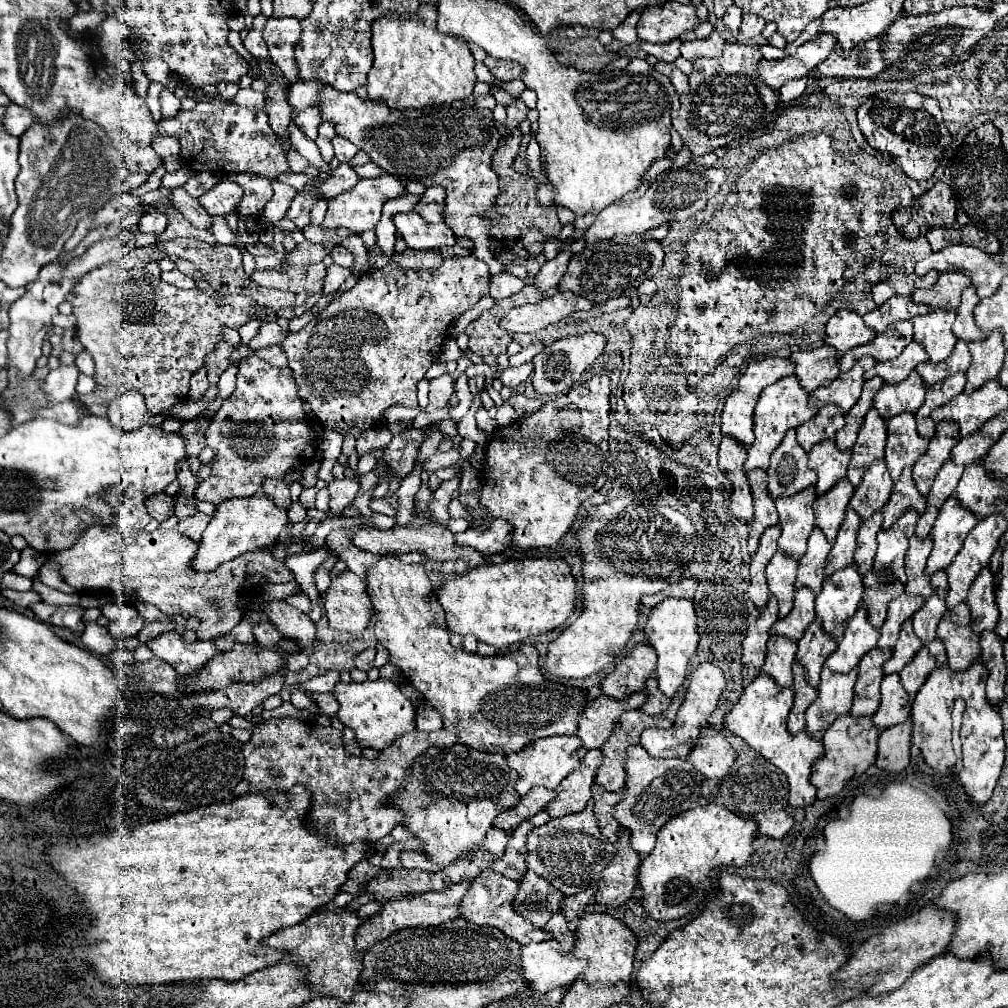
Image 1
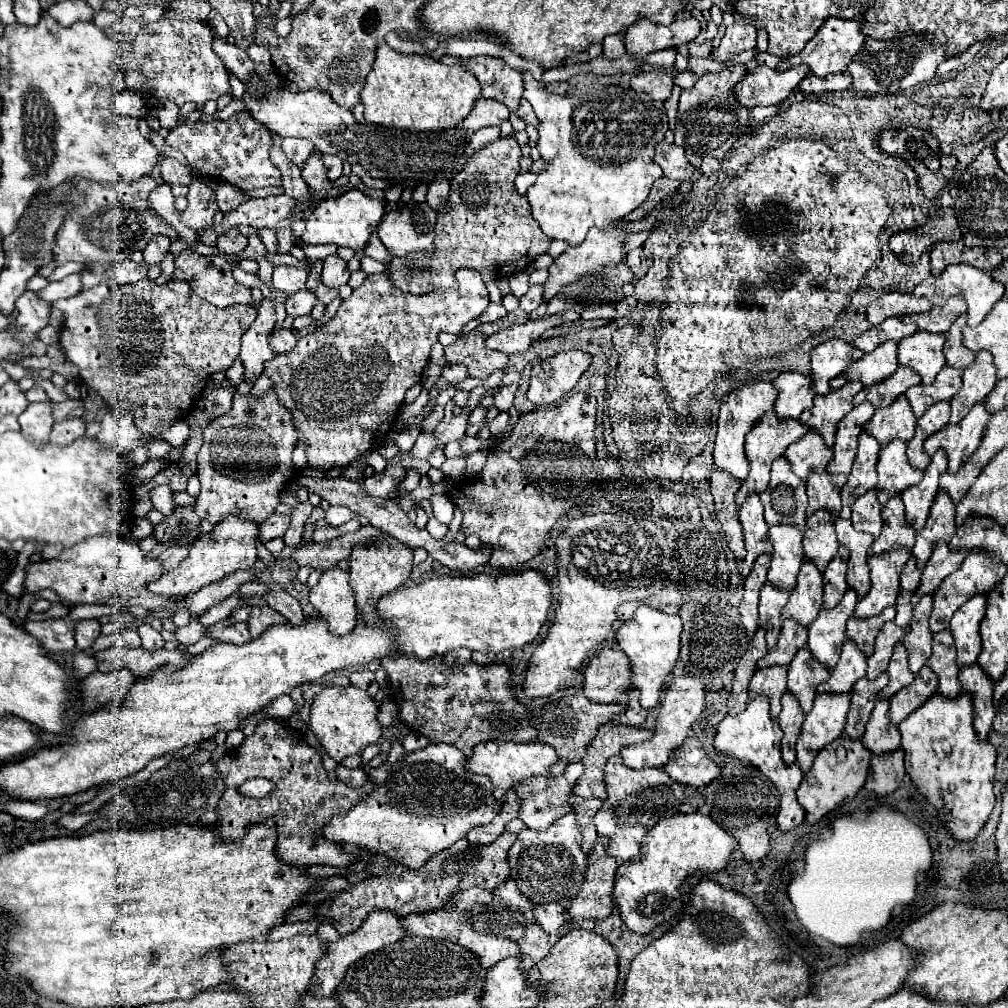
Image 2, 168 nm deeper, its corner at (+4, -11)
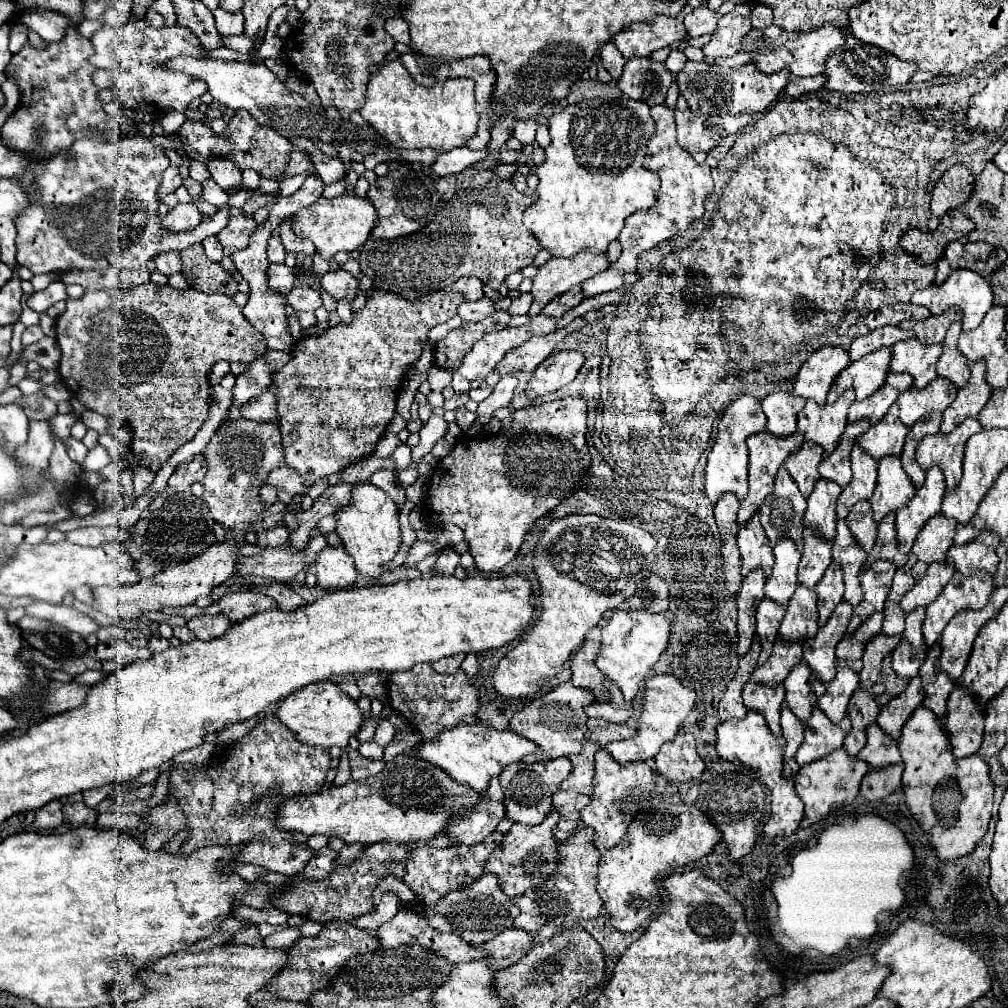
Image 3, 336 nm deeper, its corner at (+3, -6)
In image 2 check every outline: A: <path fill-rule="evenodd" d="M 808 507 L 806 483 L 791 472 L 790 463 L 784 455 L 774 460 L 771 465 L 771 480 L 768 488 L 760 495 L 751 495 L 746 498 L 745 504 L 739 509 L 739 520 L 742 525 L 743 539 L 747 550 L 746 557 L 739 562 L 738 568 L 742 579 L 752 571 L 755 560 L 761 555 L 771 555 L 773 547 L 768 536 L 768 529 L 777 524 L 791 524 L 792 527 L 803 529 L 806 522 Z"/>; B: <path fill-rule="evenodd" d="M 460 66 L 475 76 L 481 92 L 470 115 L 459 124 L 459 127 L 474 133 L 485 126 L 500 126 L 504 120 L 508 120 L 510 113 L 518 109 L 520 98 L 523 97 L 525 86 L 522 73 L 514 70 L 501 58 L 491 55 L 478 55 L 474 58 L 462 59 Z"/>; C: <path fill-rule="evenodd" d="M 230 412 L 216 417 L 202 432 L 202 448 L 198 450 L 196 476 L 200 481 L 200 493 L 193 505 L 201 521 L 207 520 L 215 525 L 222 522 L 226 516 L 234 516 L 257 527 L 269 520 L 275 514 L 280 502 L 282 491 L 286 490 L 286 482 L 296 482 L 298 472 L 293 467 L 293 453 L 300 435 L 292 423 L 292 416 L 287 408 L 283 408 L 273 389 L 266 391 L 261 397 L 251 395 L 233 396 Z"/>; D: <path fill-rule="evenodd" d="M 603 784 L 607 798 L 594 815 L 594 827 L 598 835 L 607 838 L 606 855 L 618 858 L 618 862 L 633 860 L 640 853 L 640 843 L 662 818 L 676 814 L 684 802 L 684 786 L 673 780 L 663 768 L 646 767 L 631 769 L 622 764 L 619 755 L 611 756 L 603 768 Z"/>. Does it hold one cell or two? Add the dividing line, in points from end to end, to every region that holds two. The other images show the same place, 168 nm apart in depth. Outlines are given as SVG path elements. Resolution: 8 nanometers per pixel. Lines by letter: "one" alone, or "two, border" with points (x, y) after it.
A: two, border (759, 495), (763, 518), (768, 527)
B: two, border (479, 99), (495, 99), (510, 112)
C: one
D: one

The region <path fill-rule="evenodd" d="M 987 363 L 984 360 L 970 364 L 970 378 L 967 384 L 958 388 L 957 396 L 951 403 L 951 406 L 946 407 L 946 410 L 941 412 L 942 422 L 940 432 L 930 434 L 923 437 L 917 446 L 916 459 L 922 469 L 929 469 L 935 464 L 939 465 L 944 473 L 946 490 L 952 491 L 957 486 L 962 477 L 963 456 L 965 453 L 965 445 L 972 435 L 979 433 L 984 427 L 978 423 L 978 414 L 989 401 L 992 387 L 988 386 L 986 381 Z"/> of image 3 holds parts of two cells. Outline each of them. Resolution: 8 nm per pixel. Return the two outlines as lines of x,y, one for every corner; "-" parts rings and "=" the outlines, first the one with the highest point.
984,360
970,364
970,378
967,384
958,388
951,406
941,412
940,432
951,433
965,419
978,417
993,393
992,387
988,386
986,381
986,373
987,363
=
968,418
951,433
930,434
917,446
916,459
922,469
939,465
944,473
946,490
952,491
962,477
965,445
972,435
984,429
977,418

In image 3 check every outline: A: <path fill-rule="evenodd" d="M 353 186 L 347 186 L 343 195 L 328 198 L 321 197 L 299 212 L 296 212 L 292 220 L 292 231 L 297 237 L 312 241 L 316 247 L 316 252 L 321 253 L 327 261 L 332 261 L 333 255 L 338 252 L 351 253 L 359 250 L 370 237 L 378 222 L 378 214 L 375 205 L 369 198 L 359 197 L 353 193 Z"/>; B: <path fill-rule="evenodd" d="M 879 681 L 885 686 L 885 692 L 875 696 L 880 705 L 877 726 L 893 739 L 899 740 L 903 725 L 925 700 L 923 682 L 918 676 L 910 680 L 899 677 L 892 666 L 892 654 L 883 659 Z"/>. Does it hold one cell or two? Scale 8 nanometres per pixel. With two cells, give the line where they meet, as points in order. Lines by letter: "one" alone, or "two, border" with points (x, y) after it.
A: one
B: two, border (909, 680), (902, 690), (884, 705), (880, 706)

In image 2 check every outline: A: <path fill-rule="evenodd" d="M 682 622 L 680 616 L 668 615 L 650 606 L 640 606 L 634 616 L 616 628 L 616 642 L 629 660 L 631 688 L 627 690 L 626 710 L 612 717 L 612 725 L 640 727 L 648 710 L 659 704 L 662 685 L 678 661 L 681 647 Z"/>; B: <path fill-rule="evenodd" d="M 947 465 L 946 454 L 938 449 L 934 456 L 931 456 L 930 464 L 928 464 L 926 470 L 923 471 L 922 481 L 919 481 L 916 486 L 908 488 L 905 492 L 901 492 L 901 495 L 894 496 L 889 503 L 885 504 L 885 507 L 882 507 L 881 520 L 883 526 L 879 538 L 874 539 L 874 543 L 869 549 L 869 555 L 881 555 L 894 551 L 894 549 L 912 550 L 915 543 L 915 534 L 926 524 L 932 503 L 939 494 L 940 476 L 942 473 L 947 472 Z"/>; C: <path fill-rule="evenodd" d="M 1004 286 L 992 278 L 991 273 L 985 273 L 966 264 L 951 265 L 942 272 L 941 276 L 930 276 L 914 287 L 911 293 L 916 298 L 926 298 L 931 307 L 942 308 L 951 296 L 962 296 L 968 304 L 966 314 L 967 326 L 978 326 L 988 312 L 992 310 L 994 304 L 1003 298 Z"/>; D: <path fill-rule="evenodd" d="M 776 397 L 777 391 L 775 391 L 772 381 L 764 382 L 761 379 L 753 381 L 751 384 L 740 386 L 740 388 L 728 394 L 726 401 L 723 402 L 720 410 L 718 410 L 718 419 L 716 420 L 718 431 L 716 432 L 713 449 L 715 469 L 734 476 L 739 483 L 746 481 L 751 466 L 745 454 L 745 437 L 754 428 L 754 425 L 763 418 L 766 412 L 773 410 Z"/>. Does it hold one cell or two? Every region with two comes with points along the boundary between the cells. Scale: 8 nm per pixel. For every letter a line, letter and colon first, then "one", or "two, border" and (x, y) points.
A: two, border (631, 687), (638, 691), (638, 702), (647, 711)
B: two, border (901, 495), (905, 521), (916, 533)
C: one
D: one

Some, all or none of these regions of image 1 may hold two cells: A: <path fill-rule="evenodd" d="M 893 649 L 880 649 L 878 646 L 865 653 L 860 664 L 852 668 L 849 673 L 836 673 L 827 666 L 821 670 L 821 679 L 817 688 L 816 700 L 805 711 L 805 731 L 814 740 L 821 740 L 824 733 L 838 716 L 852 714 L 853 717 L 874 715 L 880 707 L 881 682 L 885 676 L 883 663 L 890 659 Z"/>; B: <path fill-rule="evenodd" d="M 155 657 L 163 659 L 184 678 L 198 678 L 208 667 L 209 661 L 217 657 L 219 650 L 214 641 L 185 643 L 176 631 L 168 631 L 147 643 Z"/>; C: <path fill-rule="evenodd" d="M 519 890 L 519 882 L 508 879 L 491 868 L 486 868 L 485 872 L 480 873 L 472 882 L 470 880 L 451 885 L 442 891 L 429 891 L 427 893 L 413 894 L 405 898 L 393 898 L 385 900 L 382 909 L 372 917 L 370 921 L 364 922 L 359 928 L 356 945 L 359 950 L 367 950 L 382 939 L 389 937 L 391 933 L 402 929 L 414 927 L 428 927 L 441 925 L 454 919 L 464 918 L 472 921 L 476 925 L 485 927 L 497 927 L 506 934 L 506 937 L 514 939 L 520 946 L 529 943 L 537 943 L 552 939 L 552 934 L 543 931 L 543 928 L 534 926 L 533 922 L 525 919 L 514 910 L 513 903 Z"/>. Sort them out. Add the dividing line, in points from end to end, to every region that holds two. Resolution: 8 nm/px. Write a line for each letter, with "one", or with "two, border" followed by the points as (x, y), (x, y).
A: two, border (857, 666), (857, 678), (853, 685), (850, 713)
B: one
C: two, border (471, 882), (460, 903), (461, 915), (463, 917)

